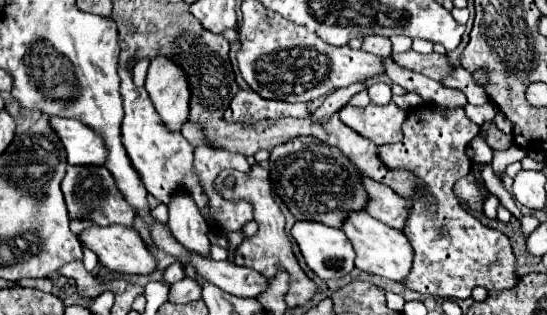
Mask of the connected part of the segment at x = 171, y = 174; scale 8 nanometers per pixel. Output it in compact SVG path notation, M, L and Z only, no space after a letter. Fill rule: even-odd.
M119 68L119 78L121 78L121 96L123 96L123 124L121 124L121 138L123 146L127 150L127 156L131 158L131 164L139 172L145 188L149 194L153 194L159 202L167 204L169 196L175 190L189 190L193 200L197 202L199 210L205 214L207 208L207 196L203 194L199 180L193 172L193 146L187 144L187 140L179 132L167 130L167 126L161 122L159 114L155 112L149 94L145 88L137 88L133 84L133 74L131 68Z

